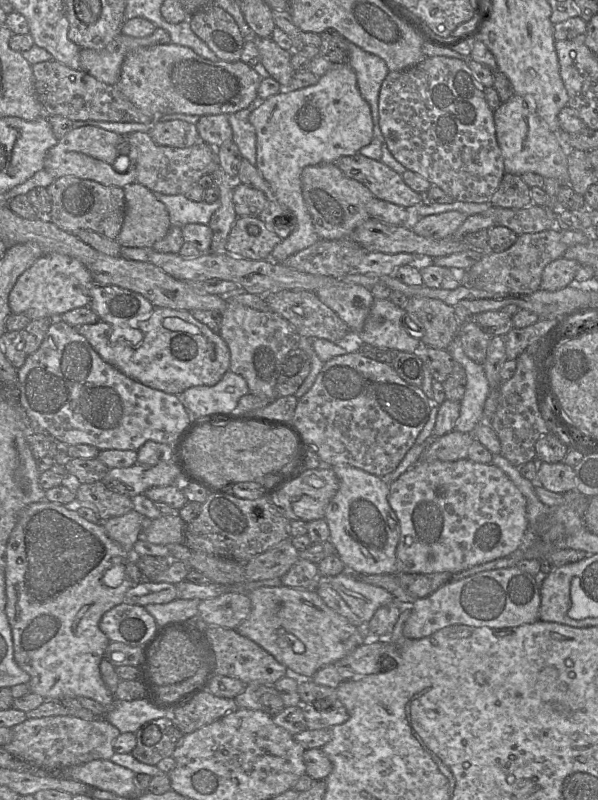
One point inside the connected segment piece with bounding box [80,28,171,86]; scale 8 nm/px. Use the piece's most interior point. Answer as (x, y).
(105, 65)

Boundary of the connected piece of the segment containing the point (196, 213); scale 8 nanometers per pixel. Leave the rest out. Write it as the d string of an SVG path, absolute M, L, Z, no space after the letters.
M154 192L154 195L165 205L171 225L179 228L187 224L208 225L211 216L220 206L220 199L214 203L206 203L190 201L182 194L165 195Z

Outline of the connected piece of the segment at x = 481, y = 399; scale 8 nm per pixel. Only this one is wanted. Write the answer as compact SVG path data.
M460 328L459 334L449 344L447 351L466 373L466 389L460 401L460 413L454 430L473 433L477 425L484 422L483 408L490 392L490 386L483 365L474 362L464 353L460 341Z

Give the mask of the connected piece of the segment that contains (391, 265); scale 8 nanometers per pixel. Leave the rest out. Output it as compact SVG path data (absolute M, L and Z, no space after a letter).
M367 252L353 268L353 273L394 276L395 271L401 266L409 265L420 270L432 264L433 258L428 255Z

